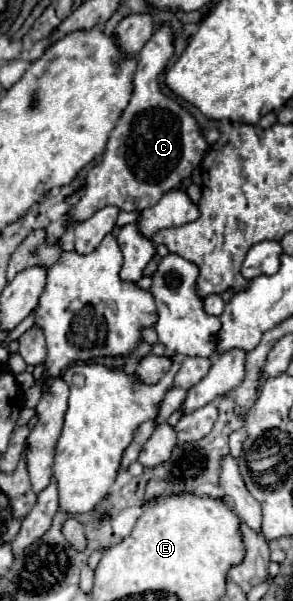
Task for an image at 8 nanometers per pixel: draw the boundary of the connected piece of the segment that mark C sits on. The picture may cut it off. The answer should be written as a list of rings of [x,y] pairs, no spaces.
[[[162,24],[138,54],[132,100],[112,130],[100,164],[86,176],[86,194],[72,206],[74,220],[86,220],[108,204],[120,210],[150,208],[164,192],[178,188],[182,178],[190,176],[192,168],[202,162],[208,142],[202,138],[196,118],[172,96],[160,92],[160,74],[172,56],[174,30],[170,24]]]

